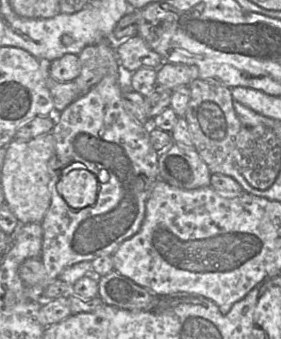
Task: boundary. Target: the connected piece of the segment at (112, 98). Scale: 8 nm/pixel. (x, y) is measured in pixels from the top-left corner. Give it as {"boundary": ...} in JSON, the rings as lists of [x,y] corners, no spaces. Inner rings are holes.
{"boundary":[[[117,58],[116,66],[111,66],[106,75],[86,93],[81,94],[60,114],[54,113],[55,125],[51,131],[55,138],[56,170],[49,168],[49,189],[51,201],[49,208],[41,221],[43,229],[42,250],[40,259],[44,264],[46,275],[43,281],[26,286],[25,296],[33,302],[43,302],[42,295],[48,284],[57,280],[66,268],[84,261],[93,261],[97,257],[113,255],[125,240],[134,236],[141,228],[146,212],[146,202],[158,177],[158,156],[150,142],[149,126],[139,124],[124,108],[122,92],[130,86],[129,72],[121,67]],[[71,163],[83,163],[98,179],[98,194],[93,205],[83,209],[71,208],[58,189],[62,171]],[[105,169],[109,175],[106,183],[100,182],[99,172]]]}

